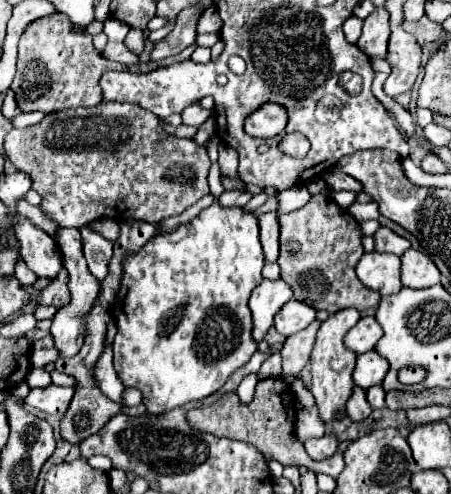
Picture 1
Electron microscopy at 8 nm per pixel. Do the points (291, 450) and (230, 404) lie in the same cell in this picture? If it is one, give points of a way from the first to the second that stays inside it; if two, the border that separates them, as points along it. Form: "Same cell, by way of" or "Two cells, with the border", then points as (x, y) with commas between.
Same cell, by way of (285, 454)

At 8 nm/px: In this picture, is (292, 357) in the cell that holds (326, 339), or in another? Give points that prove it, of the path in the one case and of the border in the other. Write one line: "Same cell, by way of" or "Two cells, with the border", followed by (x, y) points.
Two cells, with the border (301, 375), (301, 372), (305, 369), (305, 366), (309, 363), (309, 358), (313, 349), (316, 333), (319, 331), (319, 328), (321, 327), (322, 323)

